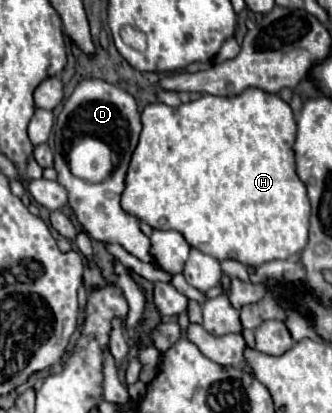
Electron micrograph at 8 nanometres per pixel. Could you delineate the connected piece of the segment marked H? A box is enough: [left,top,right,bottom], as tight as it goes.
[122,88,308,266]

